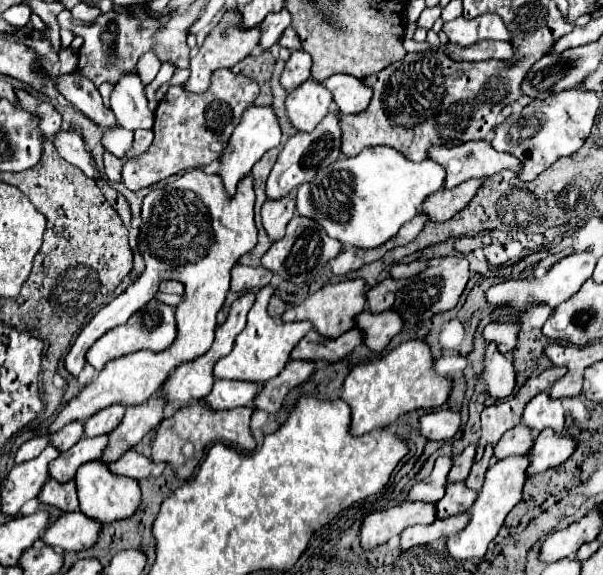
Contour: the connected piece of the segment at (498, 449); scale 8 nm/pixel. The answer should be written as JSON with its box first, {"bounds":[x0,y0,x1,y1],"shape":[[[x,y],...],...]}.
{"bounds":[493,425,533,461],"shape":[[[517,425],[513,427],[513,431],[507,431],[499,443],[495,445],[495,455],[493,459],[495,461],[501,461],[505,457],[511,457],[511,455],[527,455],[529,447],[533,445],[533,435],[531,431],[525,427],[525,425]]]}

